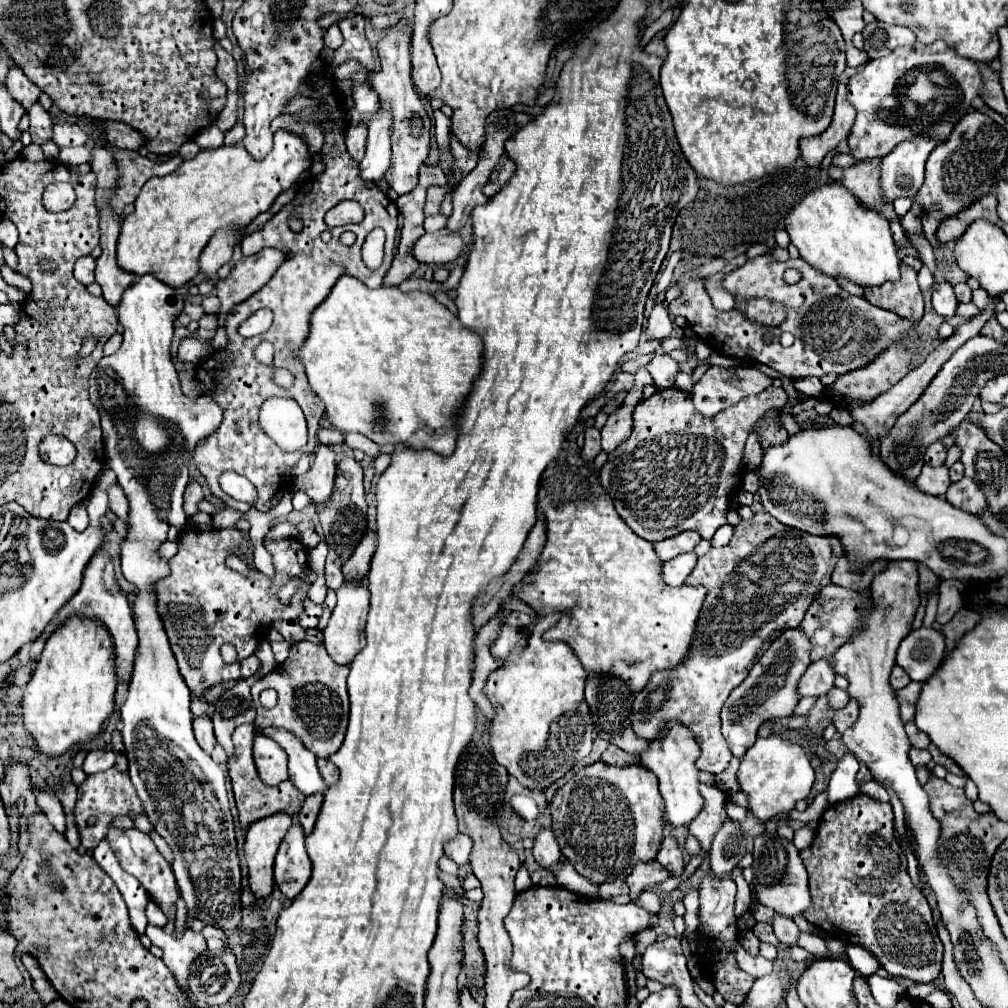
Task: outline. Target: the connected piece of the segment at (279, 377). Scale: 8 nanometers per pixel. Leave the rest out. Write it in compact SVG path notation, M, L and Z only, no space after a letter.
M276 369L273 380L280 387L288 389L293 385L294 377L288 370Z

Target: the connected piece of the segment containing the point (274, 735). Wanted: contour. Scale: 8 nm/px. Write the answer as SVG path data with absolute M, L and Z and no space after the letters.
M257 725L253 727L255 727L255 733L271 737L287 753L289 767L291 767L289 779L303 795L327 791L327 783L321 779L315 763L317 757L311 751L307 751L307 747L293 733L287 733L285 729L275 729L275 727L267 727L267 729L259 729Z

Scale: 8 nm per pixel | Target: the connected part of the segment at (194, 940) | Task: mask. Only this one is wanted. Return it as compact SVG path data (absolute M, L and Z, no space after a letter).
M187 915L187 931L185 939L175 939L171 933L167 933L163 927L147 925L147 937L153 945L159 945L163 949L163 961L173 971L177 983L187 983L187 973L193 961L207 949L205 937L201 933L191 931L191 917Z

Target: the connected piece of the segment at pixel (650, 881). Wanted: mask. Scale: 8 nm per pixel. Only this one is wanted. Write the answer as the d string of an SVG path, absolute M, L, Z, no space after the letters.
M649 861L649 863L637 863L635 869L625 877L625 883L631 889L631 897L637 899L641 891L663 883L667 877L669 873L657 861Z

